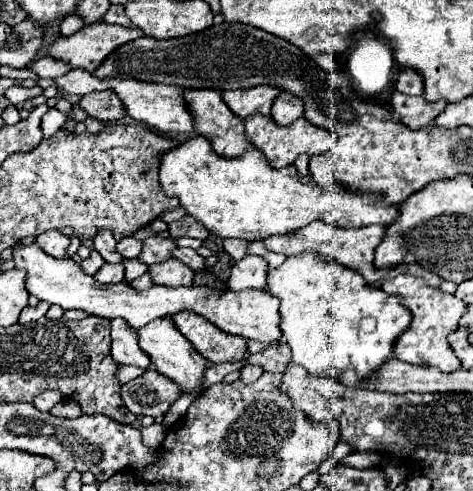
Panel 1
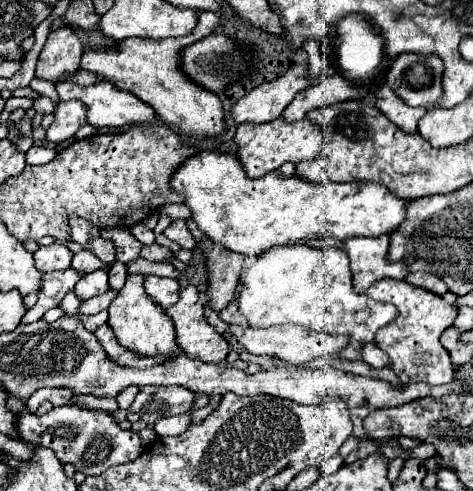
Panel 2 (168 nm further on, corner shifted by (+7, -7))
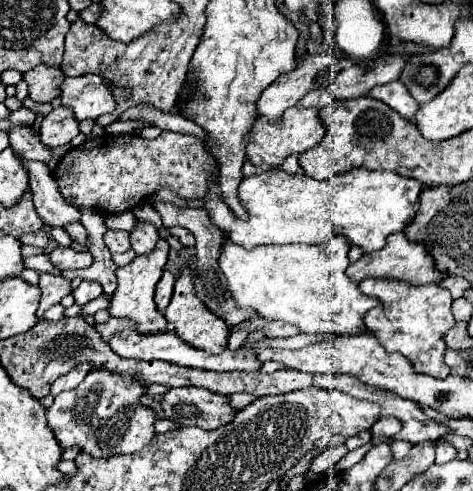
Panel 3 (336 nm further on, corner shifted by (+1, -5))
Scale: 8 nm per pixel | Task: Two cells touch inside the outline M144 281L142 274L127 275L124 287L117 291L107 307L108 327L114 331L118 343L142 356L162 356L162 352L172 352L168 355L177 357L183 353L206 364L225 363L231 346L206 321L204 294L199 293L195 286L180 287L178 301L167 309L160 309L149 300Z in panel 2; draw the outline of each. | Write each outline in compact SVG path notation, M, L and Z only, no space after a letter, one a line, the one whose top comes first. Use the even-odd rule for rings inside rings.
M142 274L127 275L124 287L117 291L107 307L108 327L114 331L118 343L132 352L149 357L162 356L164 355L162 352L172 352L168 355L177 357L181 354L181 349L175 341L174 323L165 309L160 309L149 300L144 290L144 281L145 276Z
M195 286L180 287L179 298L175 304L165 309L170 316L175 328L175 341L181 349L181 353L189 358L201 360L206 364L225 363L225 358L230 353L231 346L221 335L206 321L204 314L204 294L199 293Z

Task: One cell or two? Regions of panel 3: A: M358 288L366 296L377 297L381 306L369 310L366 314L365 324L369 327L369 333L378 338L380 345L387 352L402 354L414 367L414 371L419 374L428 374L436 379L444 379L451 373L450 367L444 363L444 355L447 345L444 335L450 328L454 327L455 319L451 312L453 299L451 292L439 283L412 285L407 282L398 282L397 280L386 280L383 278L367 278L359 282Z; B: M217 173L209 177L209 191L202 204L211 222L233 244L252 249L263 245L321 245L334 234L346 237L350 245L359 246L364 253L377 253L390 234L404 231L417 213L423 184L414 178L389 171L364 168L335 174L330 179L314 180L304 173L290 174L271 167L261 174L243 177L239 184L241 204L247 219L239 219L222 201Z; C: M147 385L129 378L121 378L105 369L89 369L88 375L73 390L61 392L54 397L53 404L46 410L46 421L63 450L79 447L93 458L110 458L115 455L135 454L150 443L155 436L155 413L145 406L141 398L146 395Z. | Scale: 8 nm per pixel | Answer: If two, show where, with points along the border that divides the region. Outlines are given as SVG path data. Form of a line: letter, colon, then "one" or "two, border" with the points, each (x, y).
A: one
B: one
C: one

